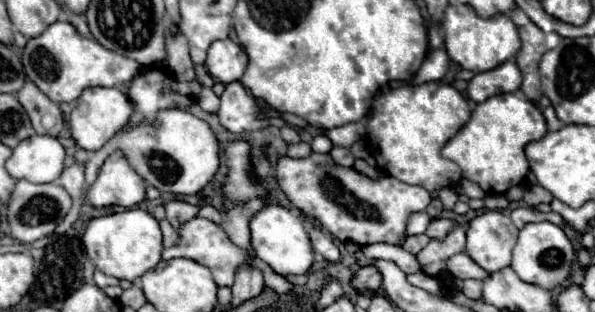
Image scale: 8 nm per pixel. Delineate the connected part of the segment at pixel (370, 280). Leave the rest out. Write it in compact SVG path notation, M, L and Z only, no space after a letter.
M374 264L360 268L358 274L356 274L356 278L352 280L352 286L358 292L362 292L362 290L376 292L380 288L380 284L382 284L382 276L380 276L380 272L378 272L378 268Z

